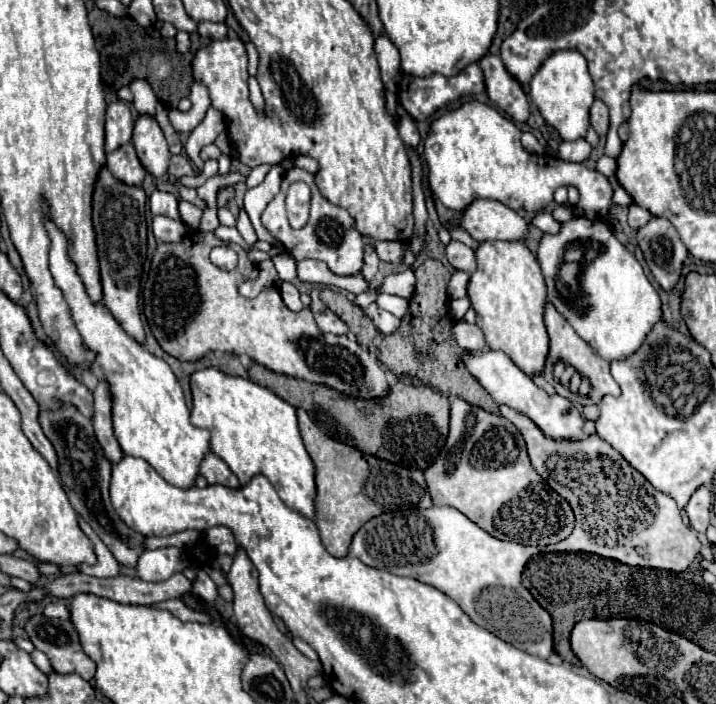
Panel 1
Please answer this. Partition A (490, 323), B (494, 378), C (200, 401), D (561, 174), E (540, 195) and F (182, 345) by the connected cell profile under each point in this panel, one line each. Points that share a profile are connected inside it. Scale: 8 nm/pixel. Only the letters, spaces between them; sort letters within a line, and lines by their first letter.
A
B
C
D E
F

